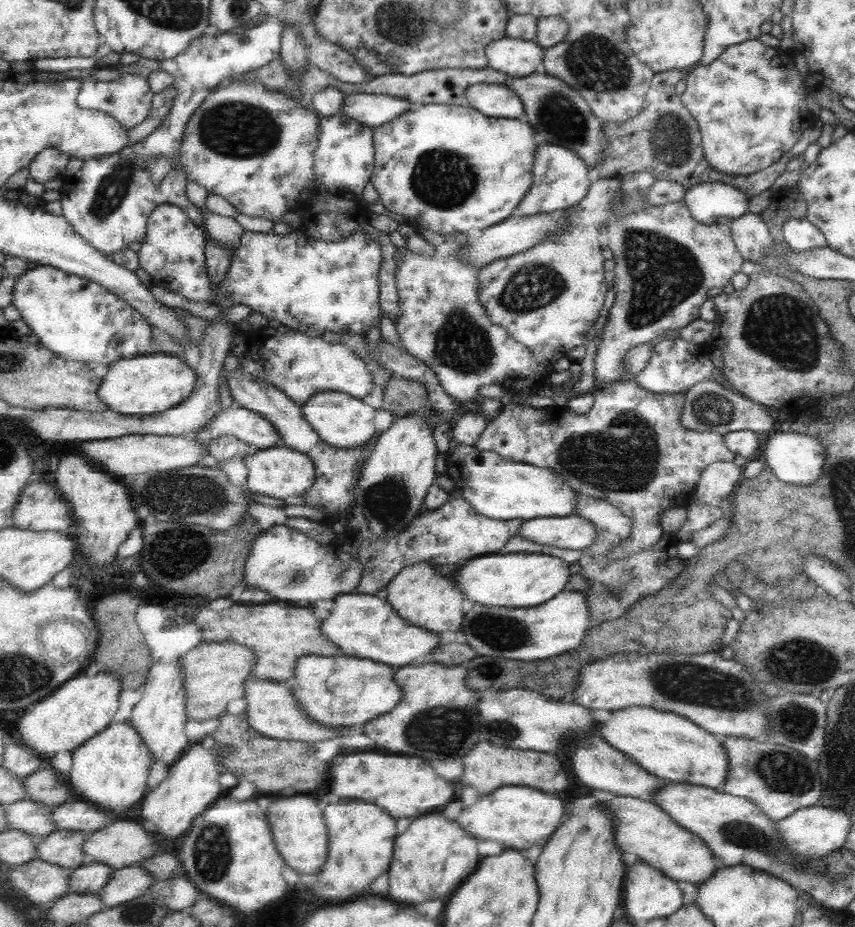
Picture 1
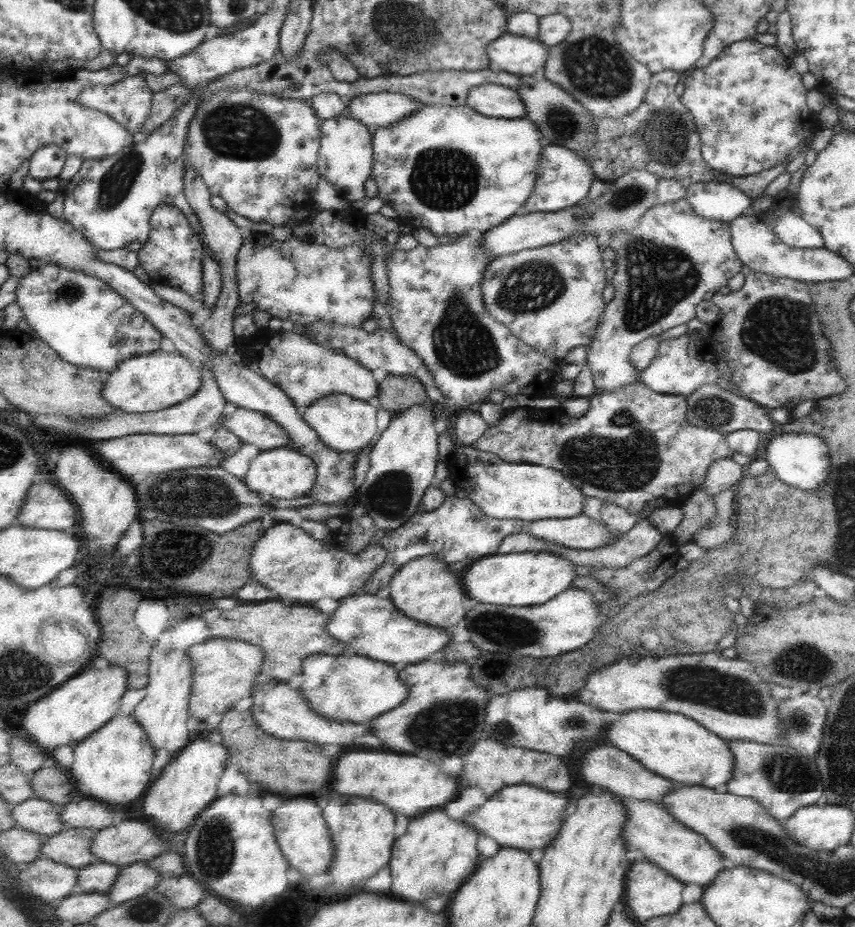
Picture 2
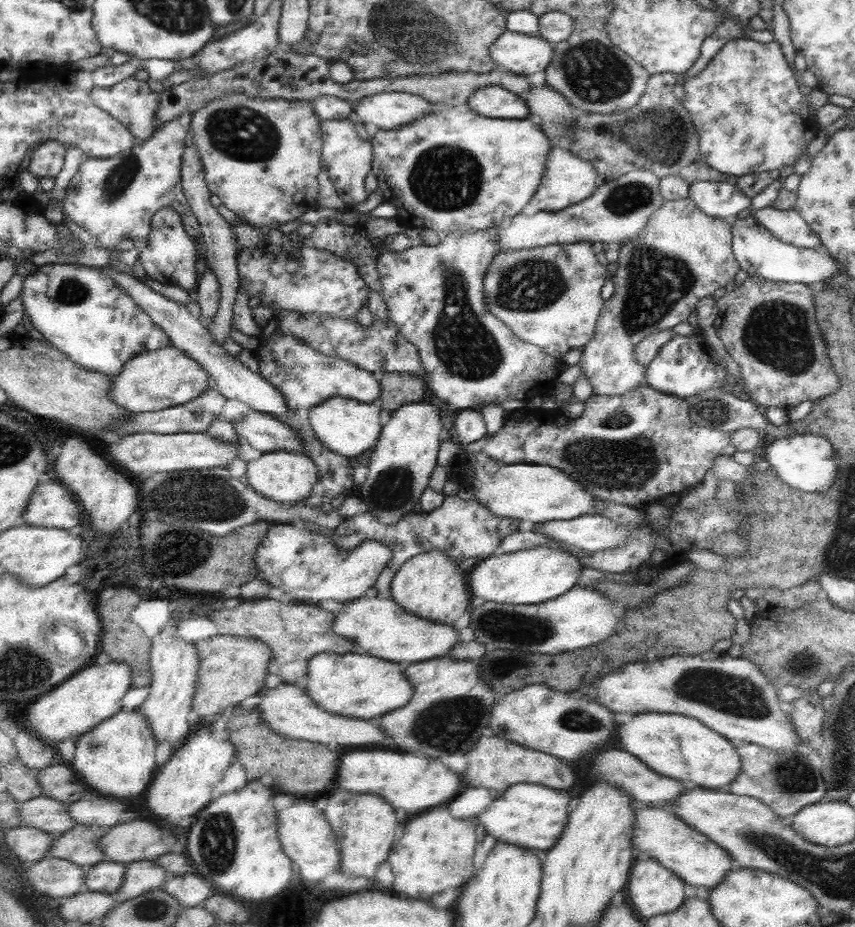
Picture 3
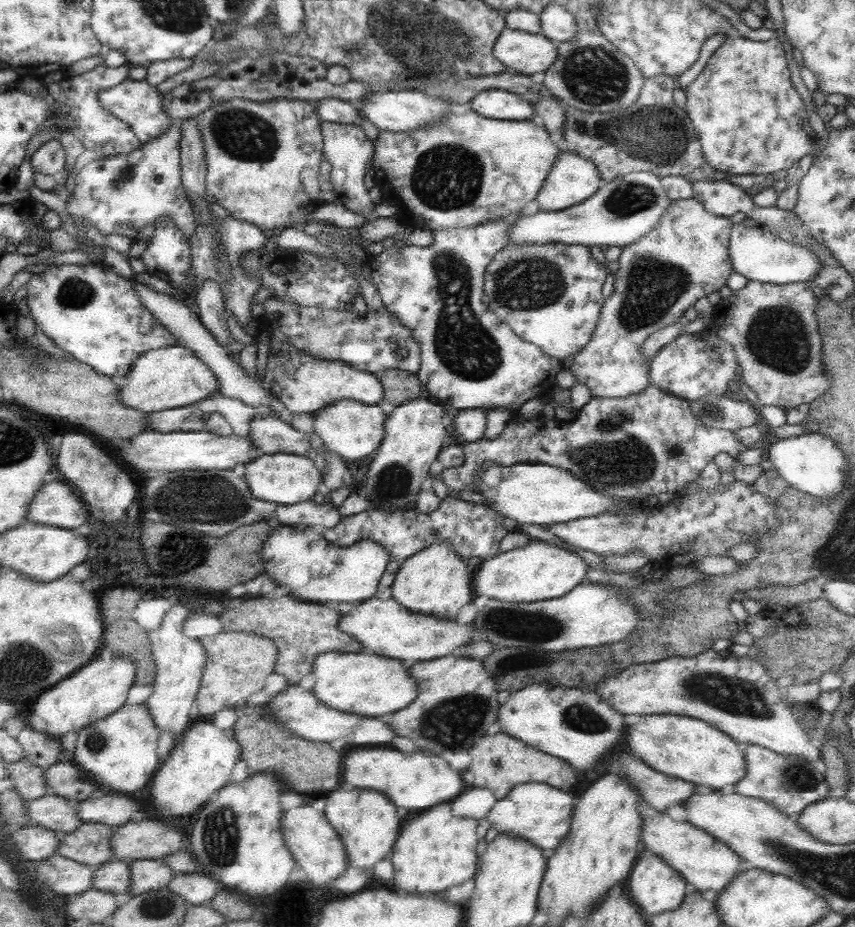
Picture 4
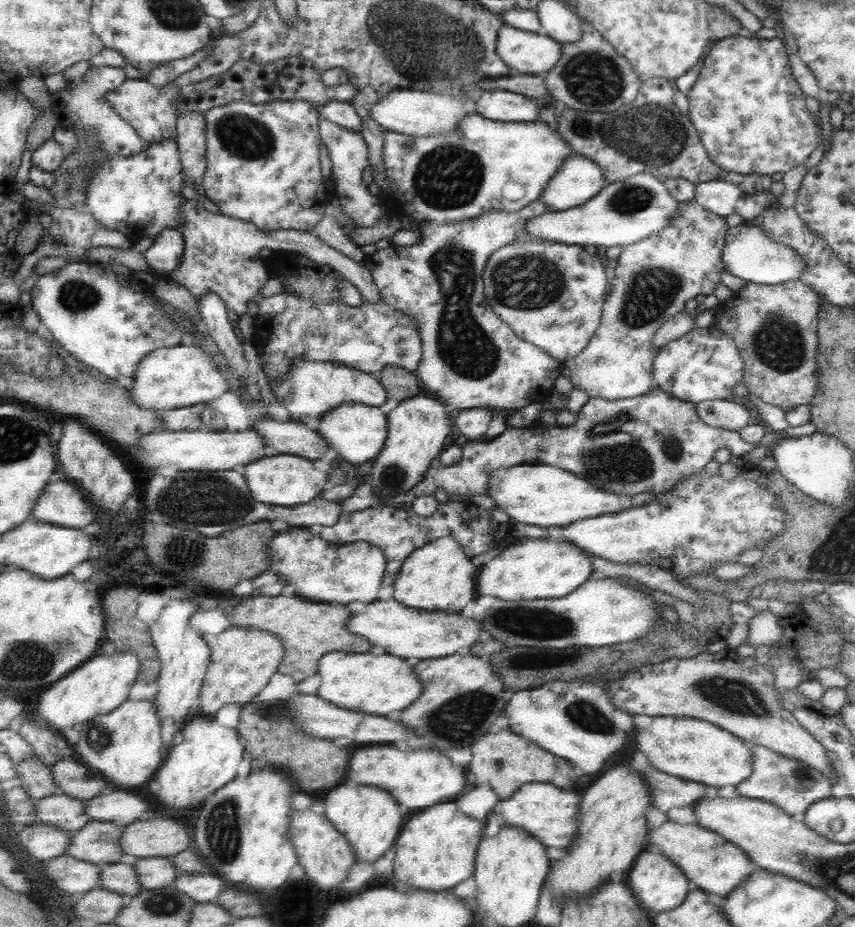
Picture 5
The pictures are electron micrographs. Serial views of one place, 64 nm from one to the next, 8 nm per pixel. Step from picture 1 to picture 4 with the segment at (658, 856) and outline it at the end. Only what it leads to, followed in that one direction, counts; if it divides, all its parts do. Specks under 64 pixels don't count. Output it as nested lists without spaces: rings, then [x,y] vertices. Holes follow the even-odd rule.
[[[659,814],[655,820],[645,820],[641,828],[641,848],[643,854],[657,854],[673,870],[677,870],[685,884],[691,884],[697,892],[715,890],[721,894],[737,874],[741,874],[741,858],[727,844],[719,842],[705,830],[695,828],[693,824],[673,822],[667,814]]]

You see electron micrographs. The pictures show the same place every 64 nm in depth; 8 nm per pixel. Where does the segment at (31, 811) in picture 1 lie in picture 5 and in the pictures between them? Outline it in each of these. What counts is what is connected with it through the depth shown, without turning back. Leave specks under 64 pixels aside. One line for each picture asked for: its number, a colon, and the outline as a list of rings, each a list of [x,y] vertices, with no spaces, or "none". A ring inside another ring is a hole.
2: [[[31,798],[31,800],[25,800],[17,806],[13,806],[11,814],[13,814],[15,828],[31,830],[31,832],[37,832],[39,836],[51,838],[65,828],[65,824],[61,820],[61,810],[63,808],[55,806],[53,802],[47,802],[41,798]]]
3: [[[49,796],[31,798],[19,804],[19,816],[21,828],[37,828],[53,838],[63,836],[75,826],[75,820],[69,818],[69,804]]]
4: [[[45,794],[33,802],[27,802],[29,826],[53,830],[63,840],[83,824],[83,820],[77,818],[77,806],[79,802],[69,802],[67,798],[57,794]]]
5: [[[61,792],[39,800],[35,806],[35,812],[37,812],[35,824],[51,824],[69,834],[75,834],[77,830],[93,822],[91,818],[85,816],[85,802]]]

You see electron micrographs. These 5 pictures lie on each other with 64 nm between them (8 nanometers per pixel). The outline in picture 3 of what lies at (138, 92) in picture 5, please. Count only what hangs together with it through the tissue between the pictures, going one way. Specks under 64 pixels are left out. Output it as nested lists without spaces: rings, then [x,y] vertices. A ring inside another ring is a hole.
[[[133,76],[117,82],[117,84],[109,86],[109,88],[95,88],[95,90],[91,92],[91,102],[93,102],[97,108],[101,108],[103,112],[107,112],[109,116],[113,116],[117,122],[121,122],[123,126],[127,126],[127,130],[135,136],[137,142],[149,140],[149,138],[155,134],[155,130],[157,130],[159,126],[163,126],[163,124],[155,118],[157,100],[159,100],[159,94],[151,92],[147,82],[135,80]]]

